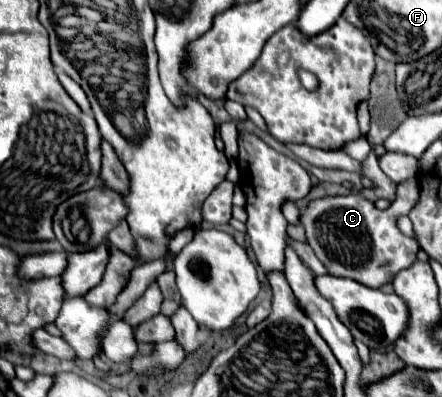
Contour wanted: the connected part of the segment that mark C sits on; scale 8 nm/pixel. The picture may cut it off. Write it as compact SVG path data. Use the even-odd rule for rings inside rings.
M418 180L397 185L396 200L386 210L378 210L372 202L358 194L328 196L310 202L308 210L302 214L300 222L306 230L308 244L328 268L332 276L352 278L368 288L380 288L392 282L392 278L408 268L408 254L418 254L420 244L416 238L404 236L396 228L396 218L408 215L418 202Z

